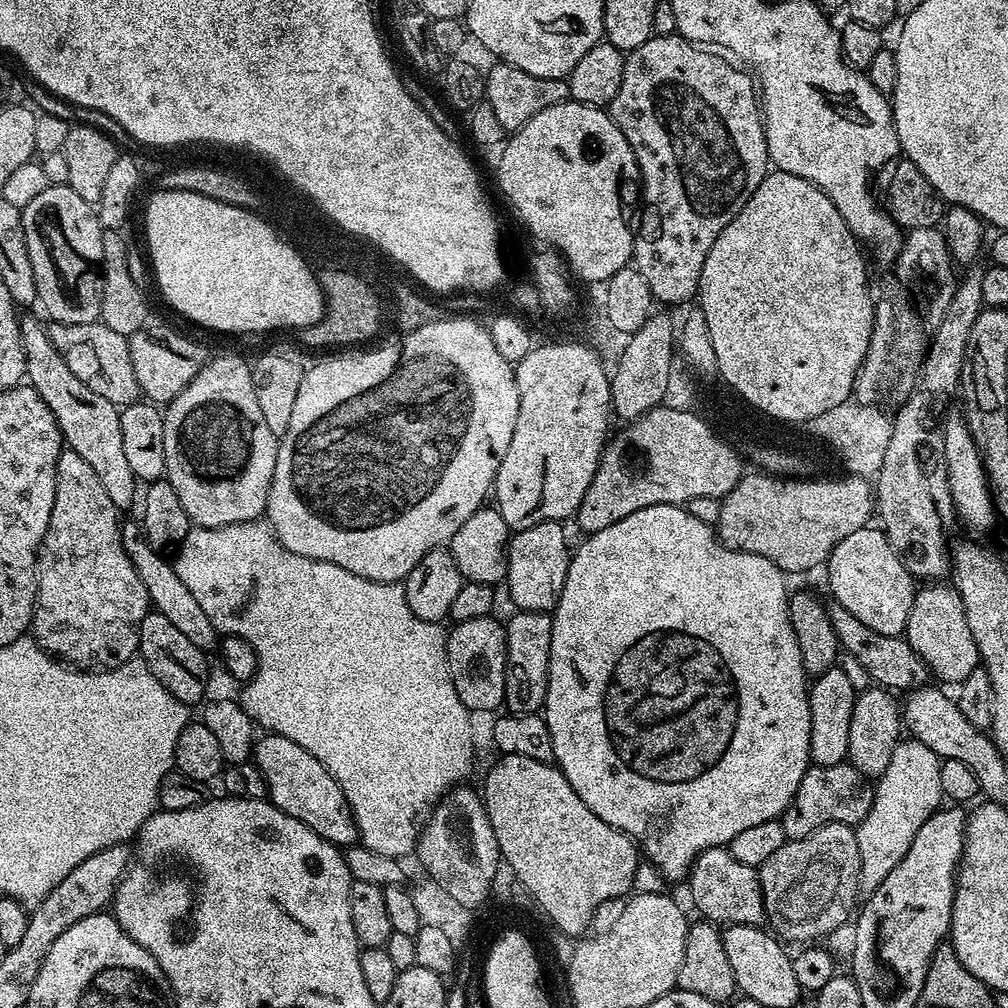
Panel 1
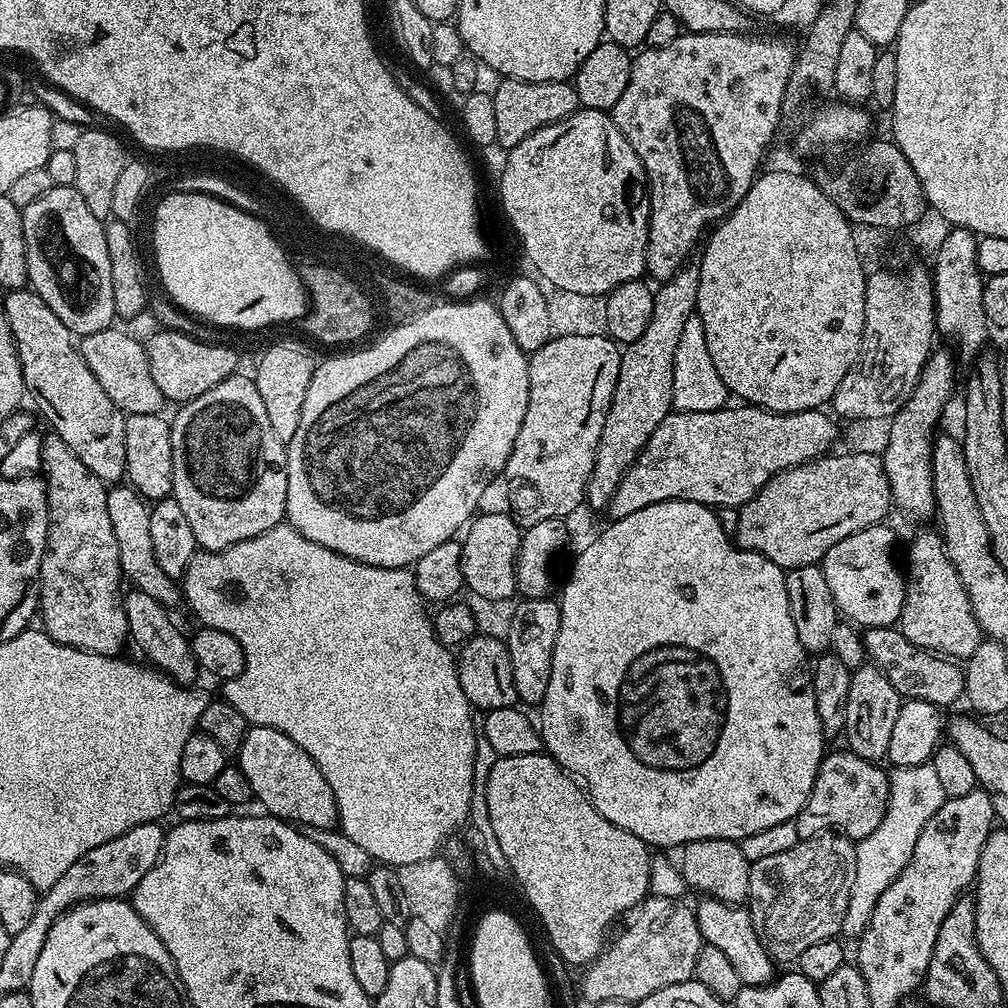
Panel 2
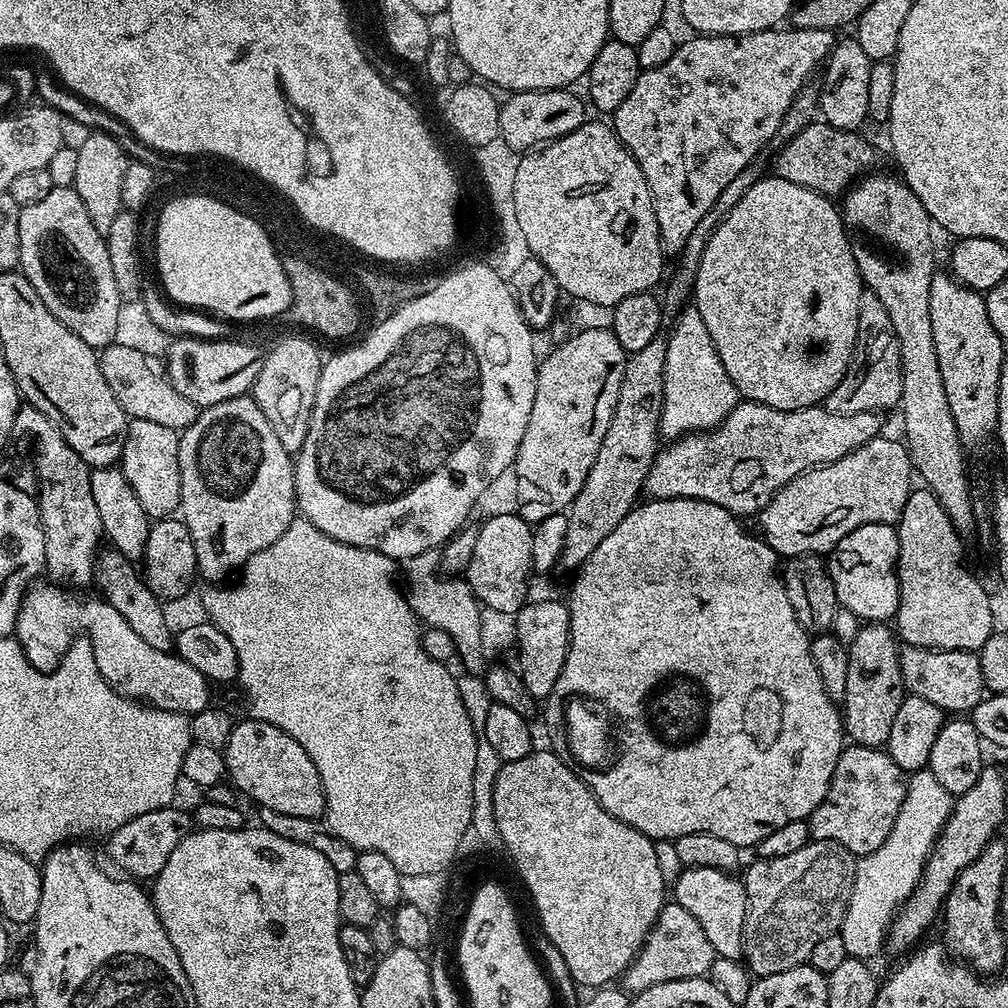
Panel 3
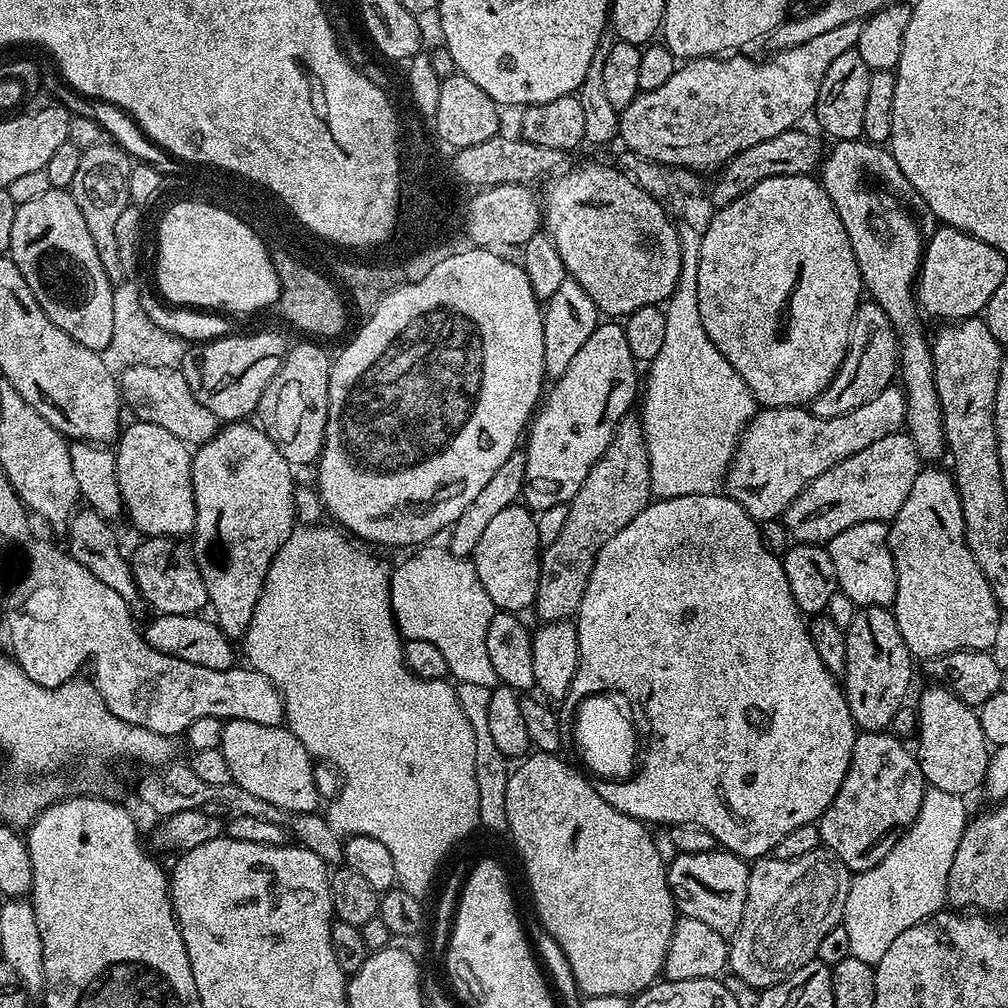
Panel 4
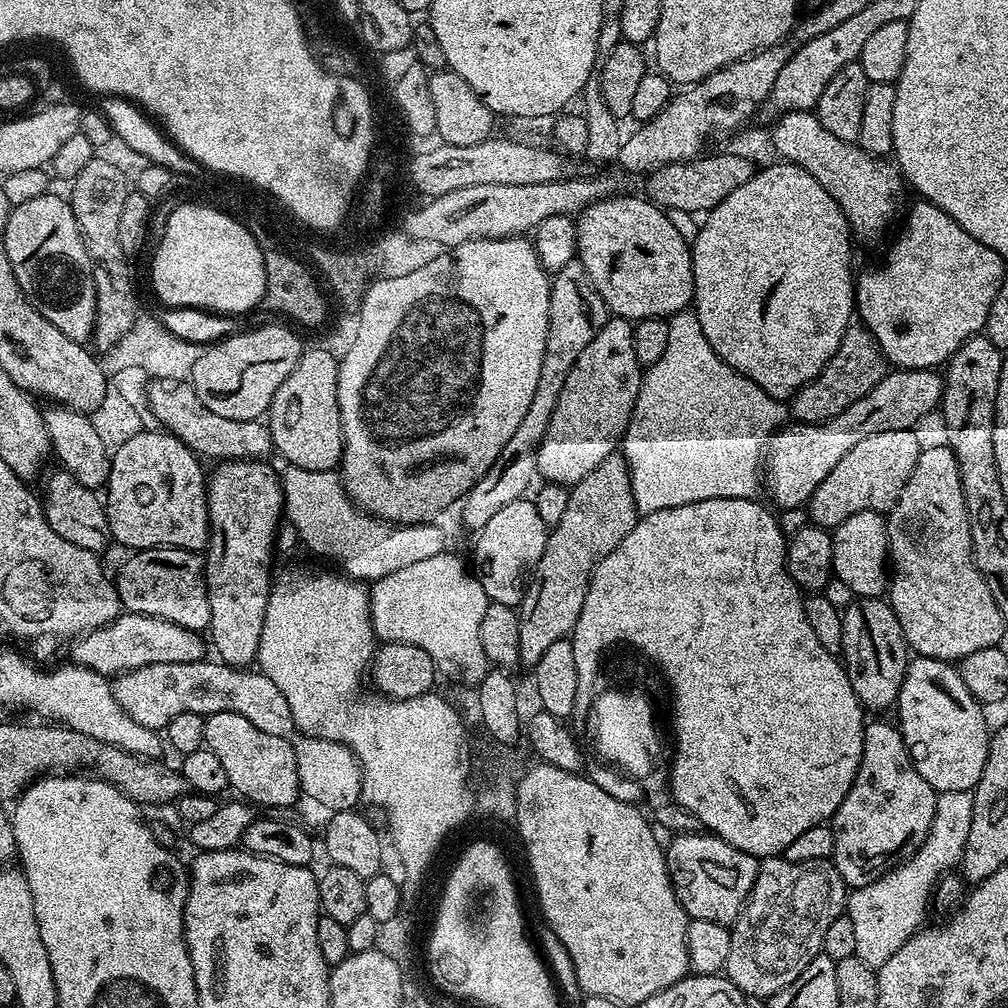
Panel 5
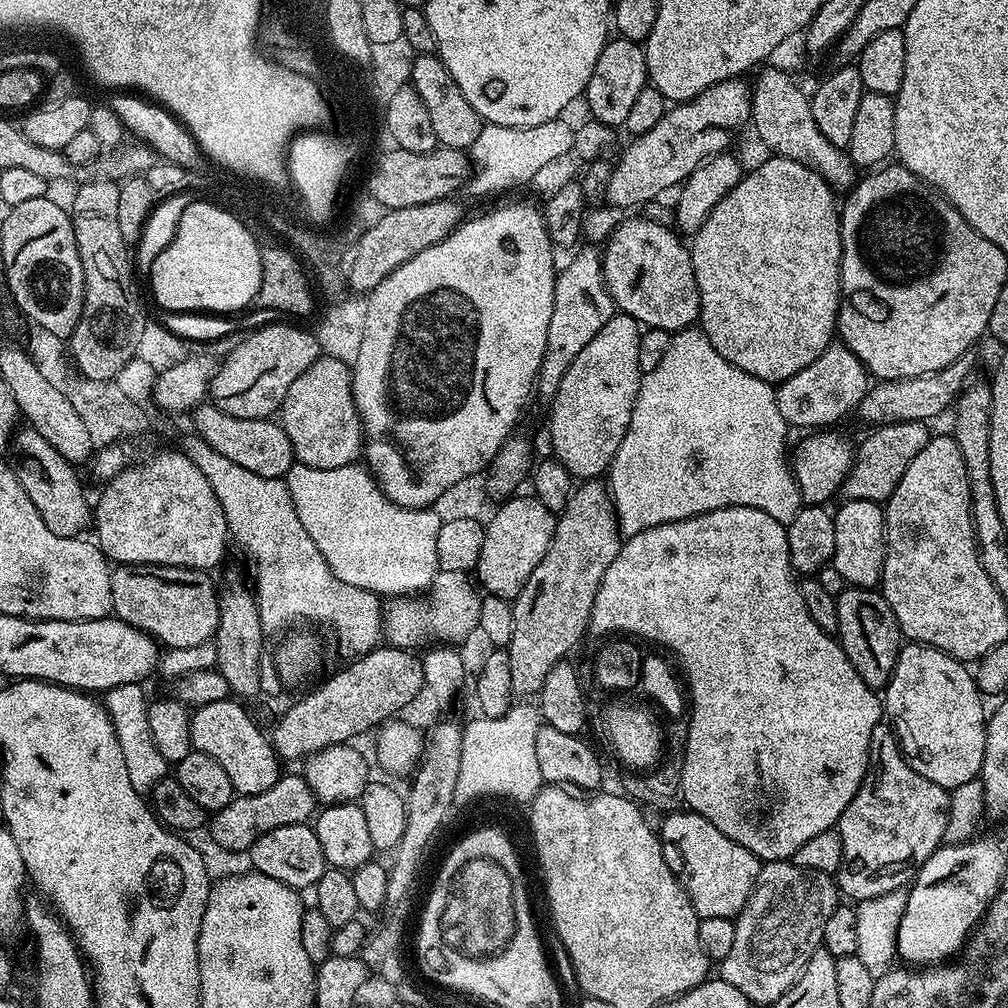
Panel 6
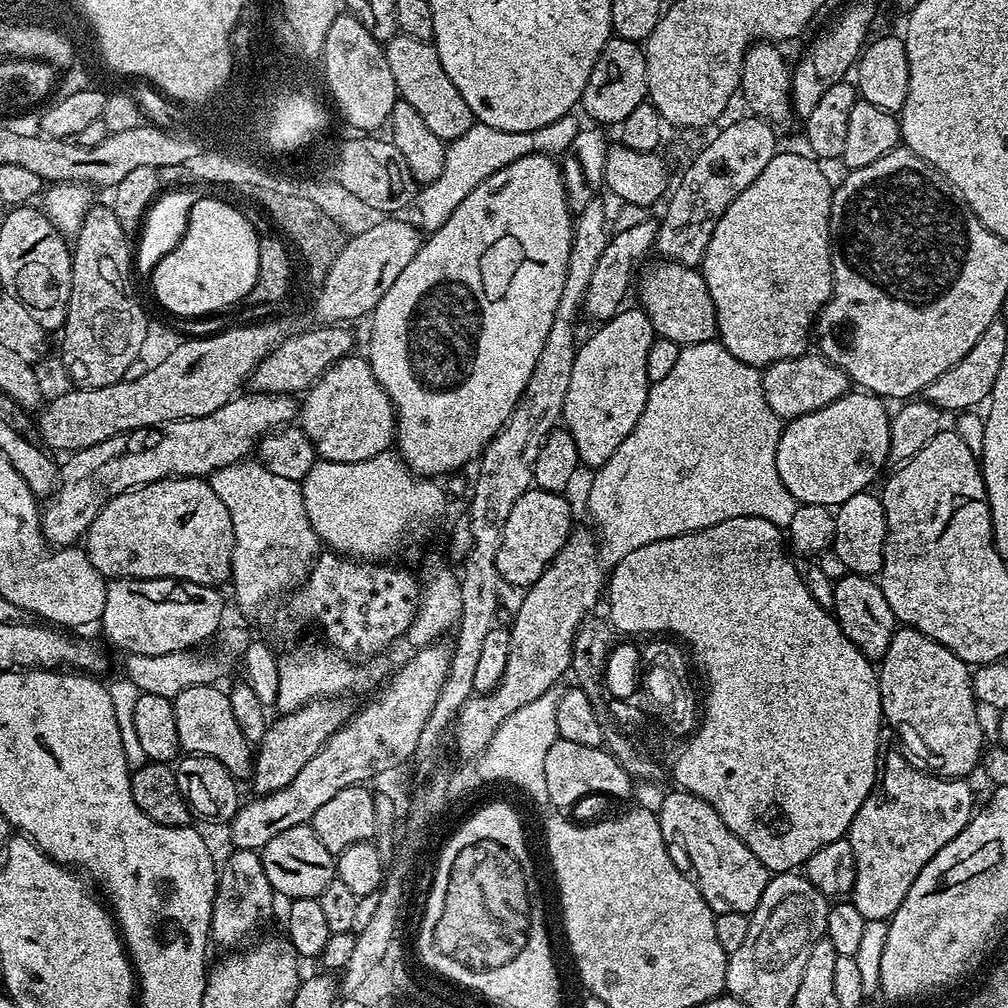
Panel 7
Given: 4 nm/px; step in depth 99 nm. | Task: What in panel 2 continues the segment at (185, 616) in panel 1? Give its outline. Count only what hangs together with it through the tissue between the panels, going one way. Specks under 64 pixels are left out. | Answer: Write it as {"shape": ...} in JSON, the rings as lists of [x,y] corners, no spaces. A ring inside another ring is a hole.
{"shape":[[[112,486],[108,488],[106,507],[110,514],[110,522],[114,525],[114,539],[118,541],[118,562],[120,571],[132,583],[131,587],[142,594],[150,594],[154,602],[172,606],[181,599],[182,592],[177,581],[171,580],[158,566],[158,558],[154,558],[154,541],[150,539],[150,514],[152,509],[149,501],[145,500],[131,486]]]}

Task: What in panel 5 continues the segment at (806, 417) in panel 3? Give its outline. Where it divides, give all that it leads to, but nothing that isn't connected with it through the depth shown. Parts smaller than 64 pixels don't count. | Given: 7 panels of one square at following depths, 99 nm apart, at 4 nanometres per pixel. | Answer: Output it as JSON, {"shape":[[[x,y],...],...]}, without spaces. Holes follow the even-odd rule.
{"shape":[[[906,368],[889,371],[858,402],[846,406],[842,414],[838,414],[827,424],[789,423],[772,433],[766,449],[766,467],[762,472],[762,480],[766,492],[780,508],[800,508],[807,505],[808,500],[818,490],[822,478],[858,446],[870,434],[882,434],[886,430],[915,429],[916,423],[923,416],[941,407],[944,399],[944,377],[939,371],[927,368]]]}

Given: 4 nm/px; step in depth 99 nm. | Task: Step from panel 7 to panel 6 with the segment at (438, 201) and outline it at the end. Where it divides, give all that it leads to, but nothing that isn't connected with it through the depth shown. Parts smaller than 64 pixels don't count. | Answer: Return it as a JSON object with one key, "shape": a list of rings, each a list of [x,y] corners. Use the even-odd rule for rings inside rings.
{"shape":[[[568,118],[542,122],[542,126],[498,126],[485,123],[484,129],[474,138],[470,149],[474,161],[474,171],[470,176],[470,189],[476,196],[488,196],[503,188],[514,188],[518,184],[528,184],[543,168],[551,166],[555,160],[563,158],[574,149],[576,128]]]}

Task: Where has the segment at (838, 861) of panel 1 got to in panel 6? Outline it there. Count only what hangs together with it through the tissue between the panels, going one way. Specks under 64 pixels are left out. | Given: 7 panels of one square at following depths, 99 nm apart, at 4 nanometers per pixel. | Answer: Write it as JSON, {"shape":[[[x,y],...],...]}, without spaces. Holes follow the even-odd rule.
{"shape":[[[791,859],[767,861],[756,879],[756,889],[750,894],[739,916],[735,917],[734,947],[724,960],[719,961],[719,975],[730,986],[742,990],[753,1005],[775,1005],[776,1000],[796,984],[798,977],[806,970],[806,962],[810,962],[812,955],[823,945],[826,922],[841,900],[837,881],[829,873],[794,866]]]}

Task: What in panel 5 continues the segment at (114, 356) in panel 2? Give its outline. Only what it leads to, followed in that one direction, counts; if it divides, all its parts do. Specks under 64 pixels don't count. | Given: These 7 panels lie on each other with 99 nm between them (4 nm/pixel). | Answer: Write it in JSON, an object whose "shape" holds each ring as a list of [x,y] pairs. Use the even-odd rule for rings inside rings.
{"shape":[[[153,379],[148,385],[148,408],[158,418],[161,427],[176,436],[197,457],[209,456],[212,462],[226,460],[264,460],[273,455],[272,435],[267,423],[260,420],[235,420],[214,414],[202,398],[192,389],[191,383],[179,380]]]}

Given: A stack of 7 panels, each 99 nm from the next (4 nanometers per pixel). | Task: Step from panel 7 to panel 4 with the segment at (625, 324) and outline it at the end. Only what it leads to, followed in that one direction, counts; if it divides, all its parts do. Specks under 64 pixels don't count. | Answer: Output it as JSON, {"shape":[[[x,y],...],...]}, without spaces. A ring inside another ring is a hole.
{"shape":[[[597,323],[594,334],[566,366],[566,374],[555,377],[556,385],[547,389],[527,429],[522,500],[529,509],[567,504],[578,494],[578,486],[586,482],[586,474],[610,446],[618,422],[629,415],[632,399],[637,399],[636,368],[638,361],[626,342],[623,323]]]}

